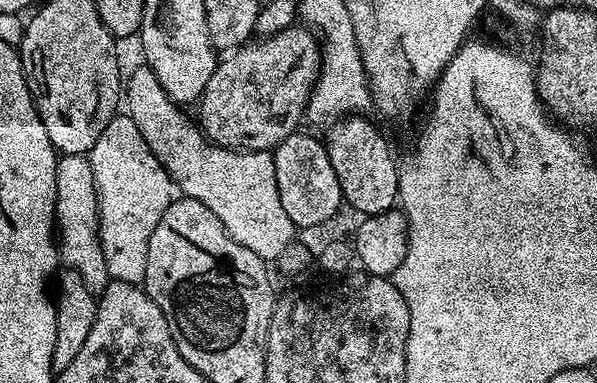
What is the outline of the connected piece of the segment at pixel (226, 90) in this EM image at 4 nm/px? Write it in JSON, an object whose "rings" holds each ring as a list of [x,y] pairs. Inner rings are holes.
{"rings":[[[296,24],[256,42],[236,49],[228,55],[231,57],[224,57],[218,63],[199,101],[199,124],[203,134],[214,144],[230,150],[272,151],[280,145],[300,127],[299,122],[306,115],[310,94],[321,72],[322,47],[318,37],[308,27]]]}

